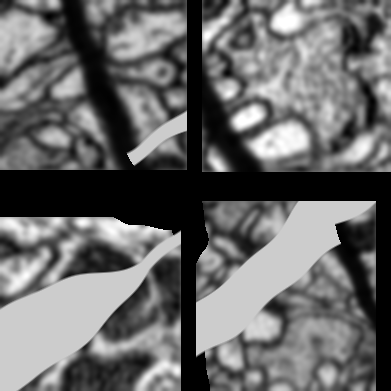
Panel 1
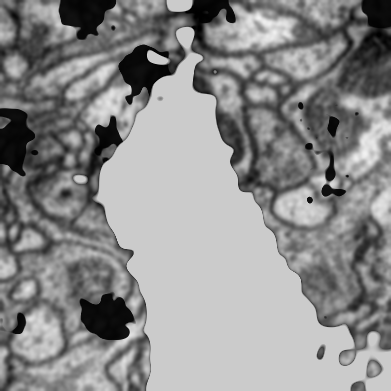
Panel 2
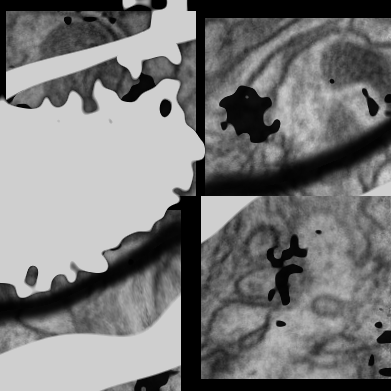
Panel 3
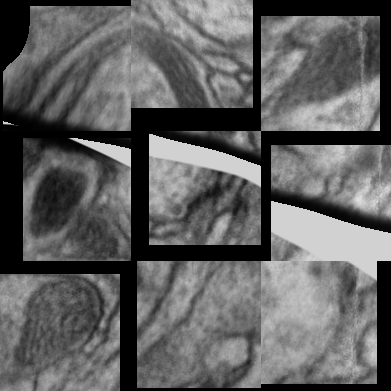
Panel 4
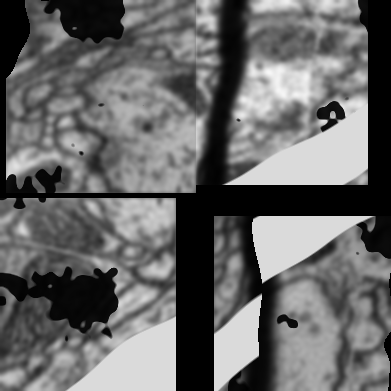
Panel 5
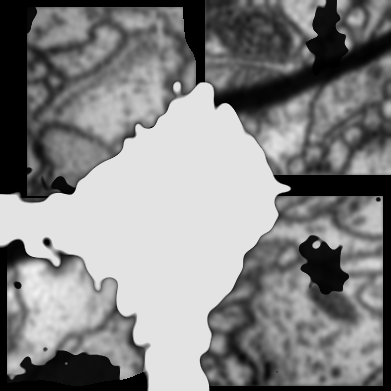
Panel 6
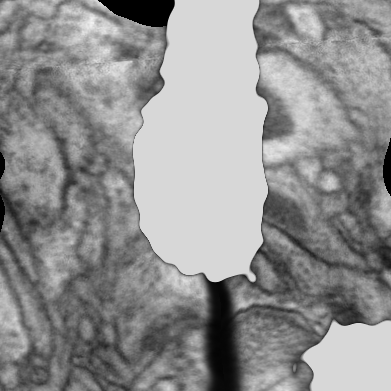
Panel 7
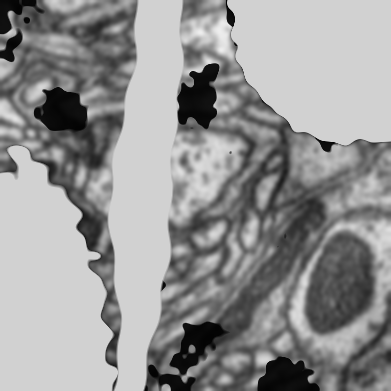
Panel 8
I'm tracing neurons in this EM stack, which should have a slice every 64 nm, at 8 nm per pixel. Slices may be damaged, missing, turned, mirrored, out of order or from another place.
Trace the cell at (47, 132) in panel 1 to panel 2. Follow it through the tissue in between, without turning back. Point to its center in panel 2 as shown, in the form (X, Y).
(73, 139)

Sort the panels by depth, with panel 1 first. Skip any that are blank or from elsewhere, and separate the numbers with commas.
1, 2, 3, 4, 5, 6, 7, 8

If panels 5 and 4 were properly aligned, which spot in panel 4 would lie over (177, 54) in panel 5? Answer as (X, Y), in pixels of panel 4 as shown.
(160, 18)

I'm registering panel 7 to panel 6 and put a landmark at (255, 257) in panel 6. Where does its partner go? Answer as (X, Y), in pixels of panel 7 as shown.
(78, 324)

